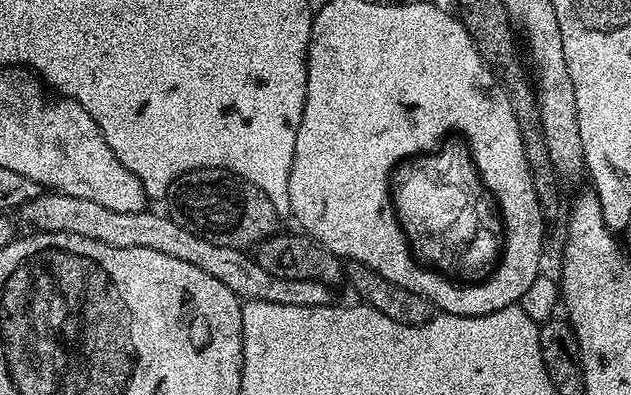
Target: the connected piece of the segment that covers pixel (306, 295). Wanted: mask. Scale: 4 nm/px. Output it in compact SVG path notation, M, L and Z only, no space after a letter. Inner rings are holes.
M39 192L31 202L25 202L20 207L20 214L24 221L38 232L68 232L69 234L79 234L80 236L88 236L88 240L100 240L100 244L112 244L112 248L152 248L152 252L164 252L164 256L176 256L176 260L184 260L184 264L196 264L196 268L200 268L200 272L208 272L208 276L220 280L220 284L224 284L224 288L228 288L240 300L246 302L267 302L268 304L284 304L285 307L308 308L309 310L317 310L329 307L333 302L333 290L327 283L317 281L314 278L308 280L296 280L295 278L285 278L284 276L276 276L264 272L264 268L260 268L260 264L253 257L249 258L249 253L237 250L236 248L228 248L216 244L212 240L204 240L204 236L196 236L196 232L188 232L188 228L184 228L180 224L176 224L173 218L165 213L153 214L153 209L147 208L140 212L112 212L108 208L104 208L104 204L96 204L96 200L80 200L76 196L68 196L67 194L59 194L57 192ZM262 281L266 281L270 285L270 290L258 286Z

